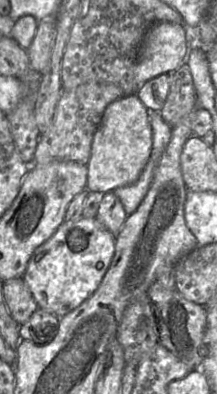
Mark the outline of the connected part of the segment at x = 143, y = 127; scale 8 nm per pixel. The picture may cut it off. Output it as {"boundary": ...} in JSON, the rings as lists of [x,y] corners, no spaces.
{"boundary":[[[128,95],[109,104],[95,131],[87,166],[87,191],[106,193],[138,180],[152,150],[149,110],[138,95]]]}

